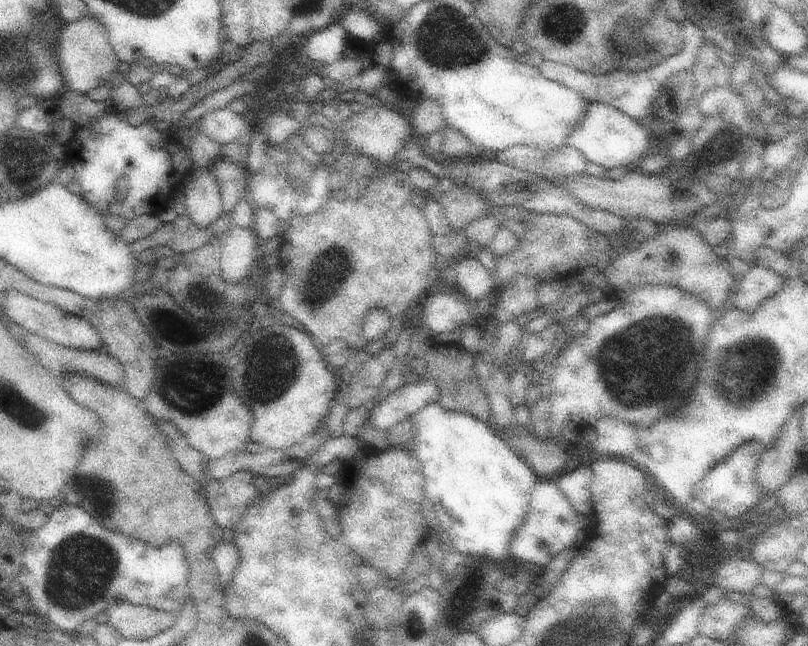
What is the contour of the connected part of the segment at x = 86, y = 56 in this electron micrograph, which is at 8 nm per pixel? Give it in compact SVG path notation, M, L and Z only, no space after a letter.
M87 14L77 22L63 24L57 36L57 70L65 88L87 96L91 90L97 90L99 86L107 86L111 74L117 72L117 66L119 60L107 42L107 34L103 26L95 22L95 18Z

